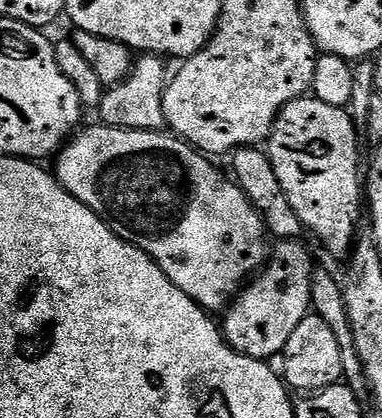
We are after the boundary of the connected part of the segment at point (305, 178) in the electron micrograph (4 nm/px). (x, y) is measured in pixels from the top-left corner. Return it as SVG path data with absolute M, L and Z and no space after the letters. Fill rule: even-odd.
M313 95L297 97L278 112L274 120L274 130L268 138L270 162L292 203L292 211L300 215L303 230L318 236L318 241L334 257L349 258L359 236L358 220L364 217L364 181L358 178L358 154L360 148L353 121L343 106L329 105Z

